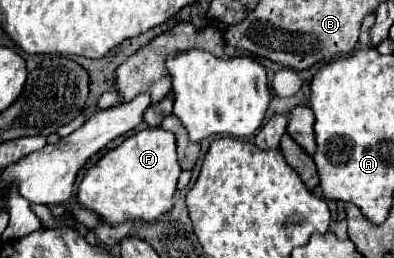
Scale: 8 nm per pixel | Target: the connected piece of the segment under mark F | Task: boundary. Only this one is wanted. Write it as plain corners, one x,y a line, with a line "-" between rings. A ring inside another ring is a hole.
161,127
143,129
105,153
99,163
85,173
77,197
83,207
91,209
97,217
109,221
111,225
135,219
155,221
173,209
179,173
181,167
175,153
175,135

